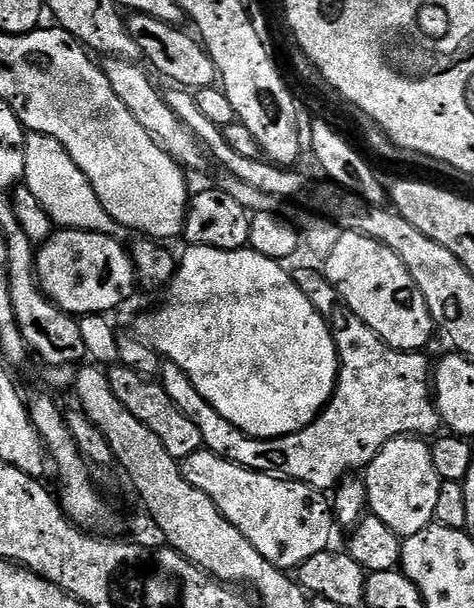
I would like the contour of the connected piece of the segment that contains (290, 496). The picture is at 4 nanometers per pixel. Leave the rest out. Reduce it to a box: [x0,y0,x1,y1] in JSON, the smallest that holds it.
[180,447,336,571]

